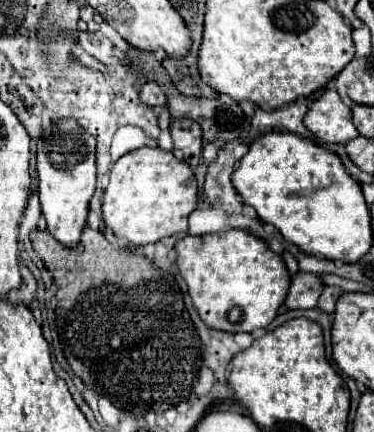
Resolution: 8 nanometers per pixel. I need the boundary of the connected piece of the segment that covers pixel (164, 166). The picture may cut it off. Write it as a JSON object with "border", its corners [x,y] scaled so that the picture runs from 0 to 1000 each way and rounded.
{"border":[[[377,340],[377,345],[361,345],[350,354],[329,359],[302,382],[297,405],[291,405],[291,428],[286,428],[281,451],[275,451],[281,521],[302,535],[307,549],[329,549],[361,572],[393,567],[393,563],[420,563],[441,549],[495,539],[500,535],[500,502],[527,479],[527,465],[532,465],[527,419],[516,410],[521,410],[516,391],[495,373],[468,363],[468,354],[436,350],[425,340],[414,340],[414,345]]]}

